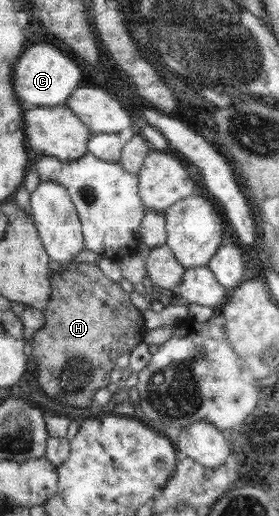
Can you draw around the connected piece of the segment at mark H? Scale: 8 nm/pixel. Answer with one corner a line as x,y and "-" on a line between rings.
77,260
73,262
68,262
62,265
60,270
52,272
51,274
51,284
52,284
52,294
50,299
47,301
47,307
44,310
45,324
40,331
36,332
34,339
31,341
31,355
34,356
34,361
37,365
37,384
41,387
41,391
47,393
50,397
53,397
56,401
61,401
70,407
76,407
76,409
86,409
92,405
94,395
98,389
106,387
110,383
110,373
113,373
120,355
124,353
130,353
138,343
143,341
144,336
147,334
147,326
143,316
143,312
135,307
132,302
131,293
126,293
118,282
113,281
110,277
106,277
104,273
98,267
98,264
90,264
87,262
79,262

